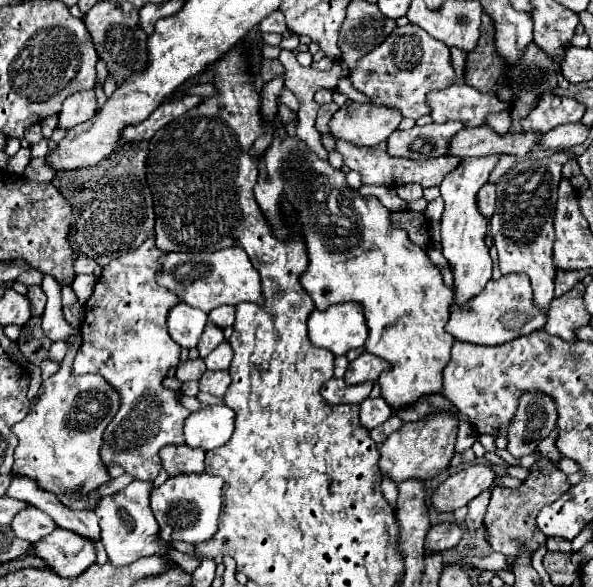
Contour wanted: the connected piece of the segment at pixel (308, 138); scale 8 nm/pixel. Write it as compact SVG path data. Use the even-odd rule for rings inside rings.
M281 50L279 62L281 62L283 68L285 68L285 86L287 86L287 88L297 96L297 100L299 100L299 112L297 112L299 124L297 124L297 130L295 130L295 132L297 132L297 136L299 136L301 140L305 140L305 146L307 146L313 154L317 154L322 160L328 160L328 152L321 146L319 132L315 130L315 116L317 116L317 110L319 110L319 104L315 102L315 92L317 92L319 88L329 88L329 90L333 90L333 88L337 86L337 82L341 80L341 76L349 76L349 70L347 70L347 66L343 66L343 62L335 62L329 72L317 70L317 68L313 68L313 66L303 68L303 66L297 62L295 54L289 52L289 50Z

